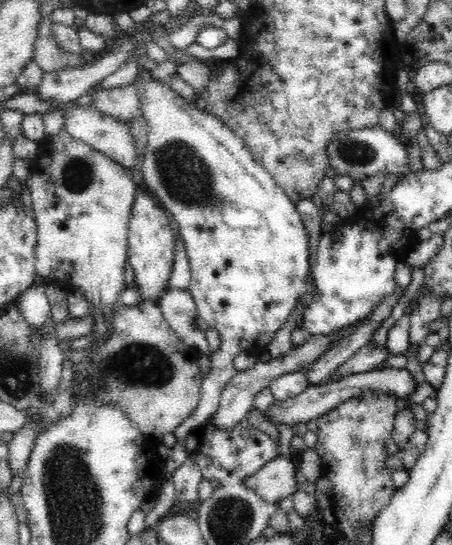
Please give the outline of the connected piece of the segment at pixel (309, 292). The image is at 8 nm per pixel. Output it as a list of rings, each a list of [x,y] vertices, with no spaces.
[[[149,72],[137,74],[133,83],[148,127],[147,147],[141,156],[142,186],[156,198],[163,209],[171,211],[177,222],[190,262],[191,282],[188,291],[196,302],[198,318],[216,328],[221,341],[220,348],[210,356],[211,367],[209,373],[203,377],[198,406],[174,430],[176,443],[170,452],[165,453],[161,485],[154,497],[153,509],[145,516],[144,526],[153,528],[175,502],[172,474],[188,457],[185,439],[192,428],[205,424],[217,412],[221,392],[236,373],[233,366],[235,356],[241,352],[260,355],[267,350],[277,330],[297,308],[297,300],[303,304],[304,310],[316,294],[314,281],[309,281],[309,236],[300,214],[297,213],[296,202],[287,196],[253,158],[243,140],[219,118],[188,104],[171,85],[152,79]]]

